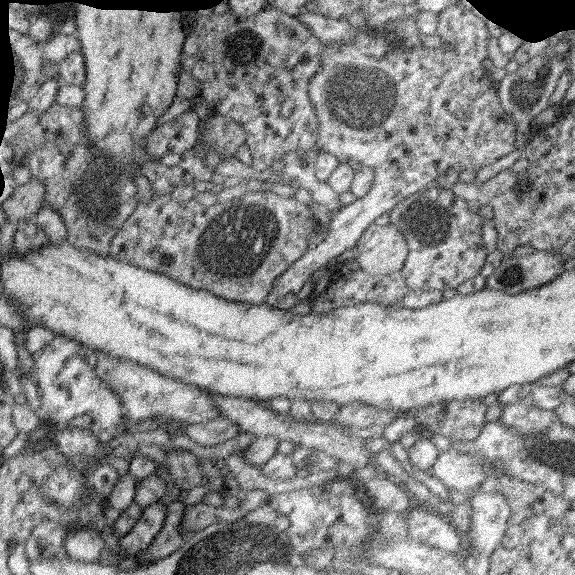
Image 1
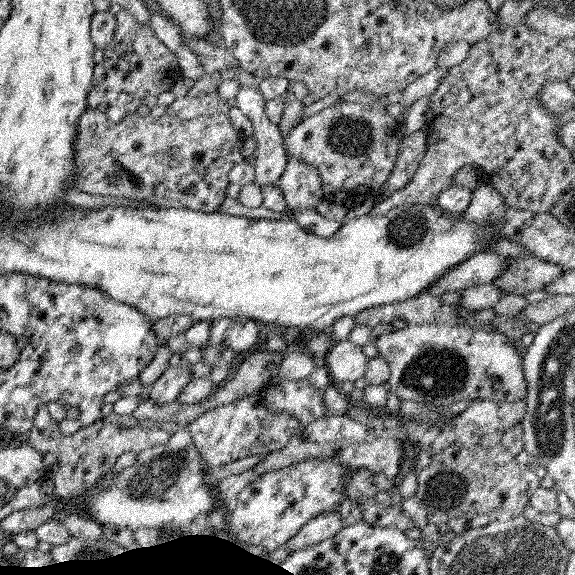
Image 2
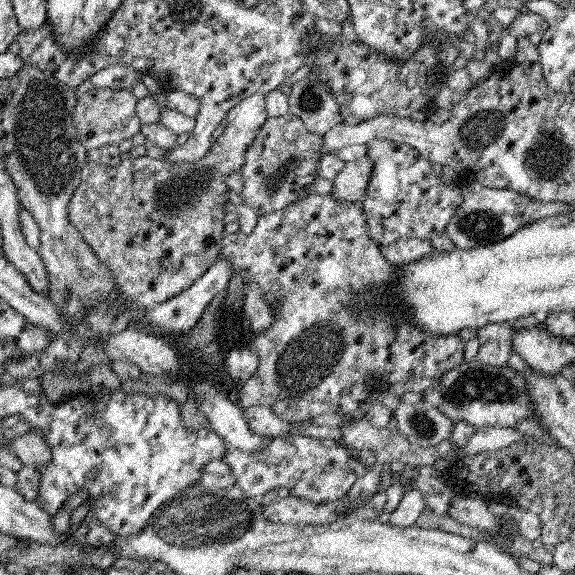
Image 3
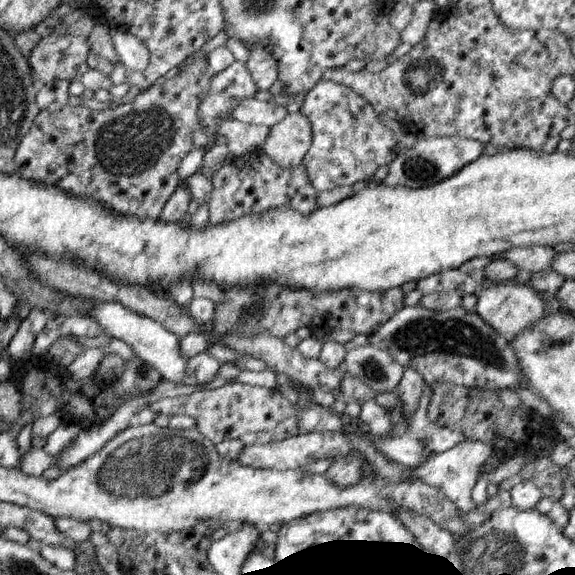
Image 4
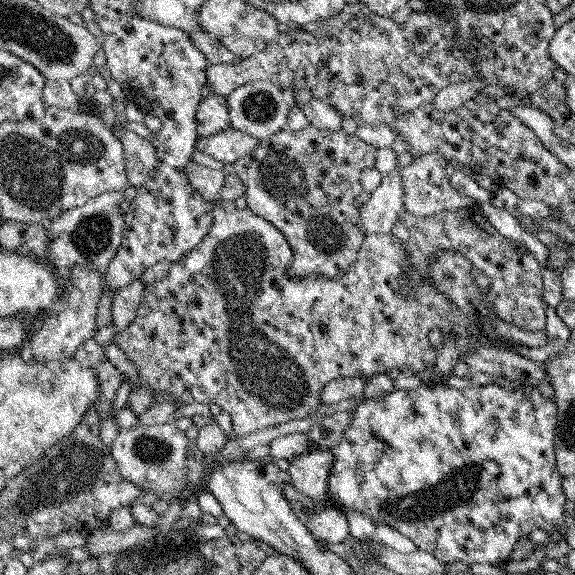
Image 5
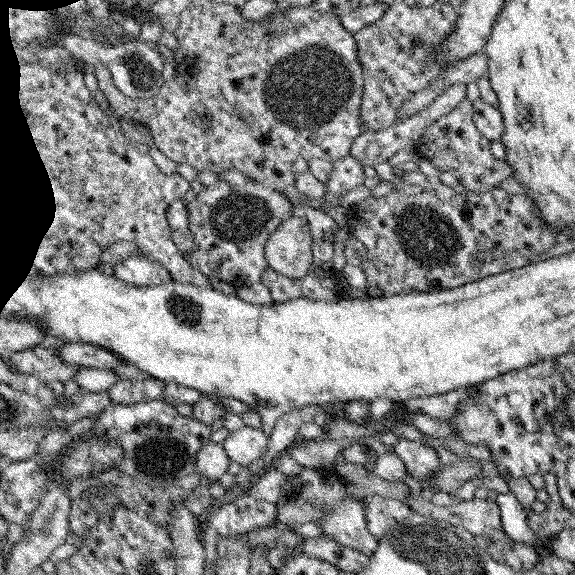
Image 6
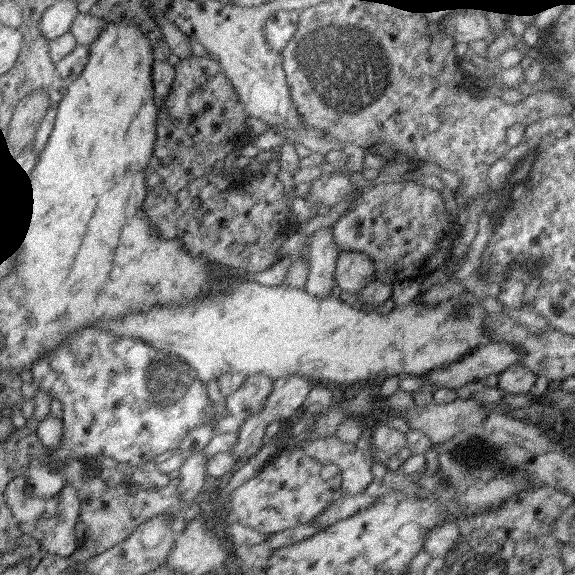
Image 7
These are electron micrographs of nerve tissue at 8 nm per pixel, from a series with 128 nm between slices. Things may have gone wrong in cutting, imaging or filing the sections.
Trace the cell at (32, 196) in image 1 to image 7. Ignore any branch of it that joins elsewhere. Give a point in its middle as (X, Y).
(26, 115)

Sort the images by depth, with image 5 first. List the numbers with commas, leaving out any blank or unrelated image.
5, 3, 4, 1, 6, 2, 7

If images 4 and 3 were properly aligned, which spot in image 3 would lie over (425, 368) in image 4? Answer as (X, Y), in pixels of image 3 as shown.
(475, 425)

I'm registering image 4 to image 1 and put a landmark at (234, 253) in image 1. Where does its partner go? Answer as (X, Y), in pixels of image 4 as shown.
(137, 155)

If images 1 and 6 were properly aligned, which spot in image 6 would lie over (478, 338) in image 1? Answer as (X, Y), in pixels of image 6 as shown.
(187, 332)

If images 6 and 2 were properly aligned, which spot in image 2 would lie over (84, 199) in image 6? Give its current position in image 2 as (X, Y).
(508, 116)

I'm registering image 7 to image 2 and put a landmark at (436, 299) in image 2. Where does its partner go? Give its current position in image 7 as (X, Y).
(485, 381)

